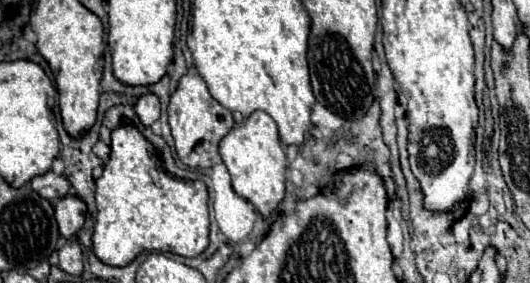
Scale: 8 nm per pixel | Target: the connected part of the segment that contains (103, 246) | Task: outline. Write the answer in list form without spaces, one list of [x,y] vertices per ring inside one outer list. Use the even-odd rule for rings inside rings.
[[[122,118],[122,128],[112,130],[110,158],[104,164],[102,176],[96,180],[96,204],[98,204],[98,216],[96,216],[92,244],[98,258],[110,266],[126,266],[140,252],[152,252],[152,250],[192,258],[202,254],[208,246],[210,214],[208,214],[206,184],[180,180],[170,172],[166,172],[166,168],[160,166],[160,158],[152,142],[146,140],[142,132],[126,118]]]

